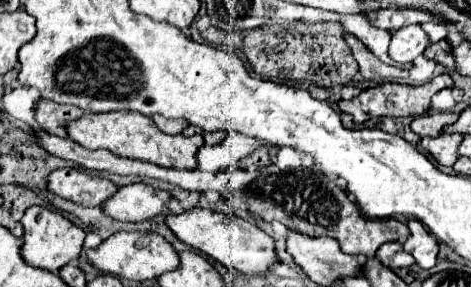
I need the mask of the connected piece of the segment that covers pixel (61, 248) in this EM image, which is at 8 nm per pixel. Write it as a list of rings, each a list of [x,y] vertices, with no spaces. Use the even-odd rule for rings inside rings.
[[[30,207],[20,219],[20,223],[24,227],[24,259],[28,265],[46,271],[60,271],[68,261],[80,257],[86,233],[60,213],[44,207]]]

